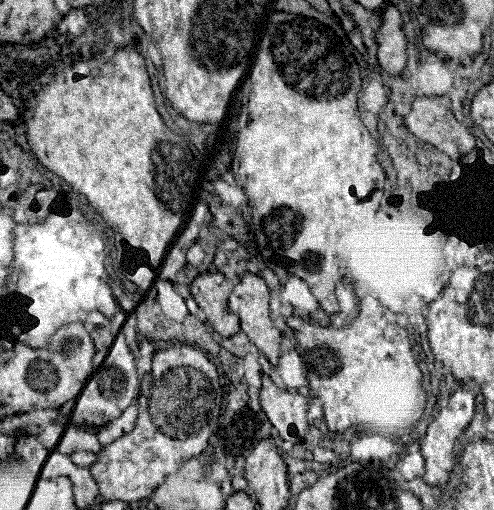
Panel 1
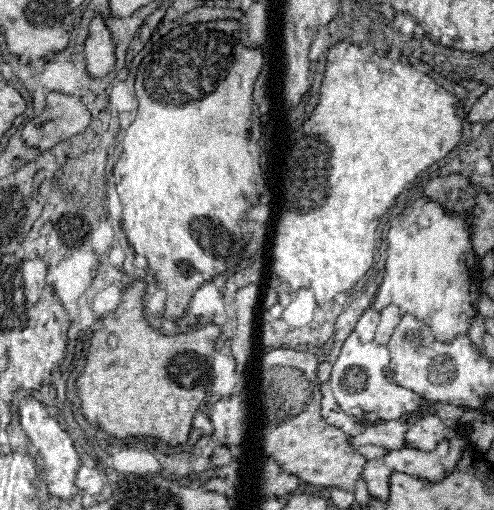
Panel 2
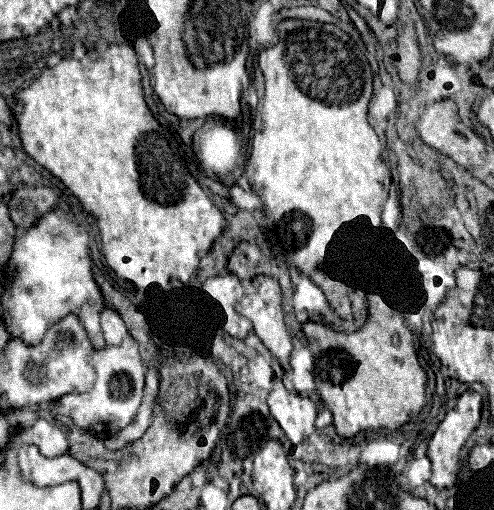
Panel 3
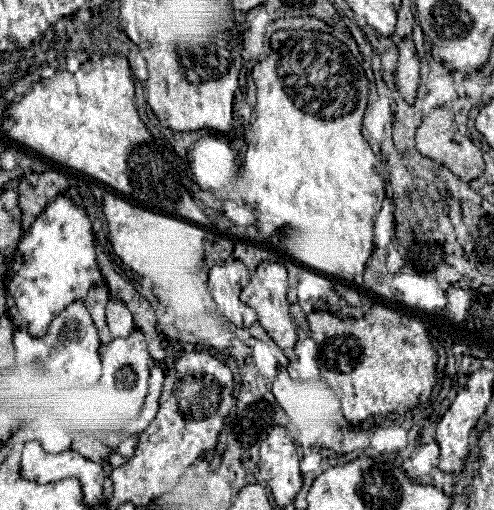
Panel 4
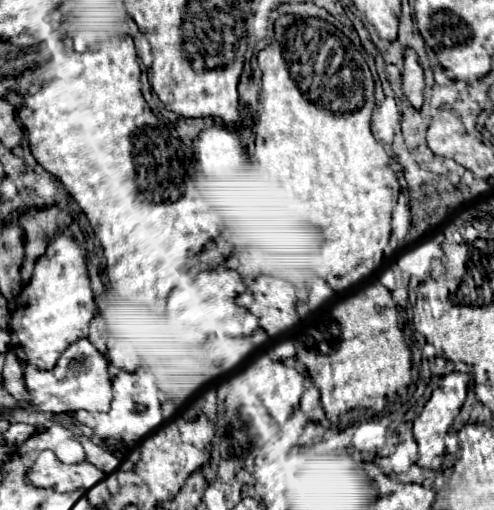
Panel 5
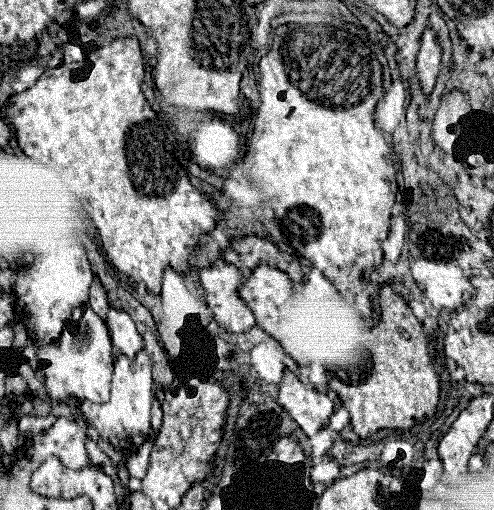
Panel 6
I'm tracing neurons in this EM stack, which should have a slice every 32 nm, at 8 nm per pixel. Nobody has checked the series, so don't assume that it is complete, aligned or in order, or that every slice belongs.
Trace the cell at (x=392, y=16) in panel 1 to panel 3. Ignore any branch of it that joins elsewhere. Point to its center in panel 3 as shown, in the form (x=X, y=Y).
(x=408, y=63)

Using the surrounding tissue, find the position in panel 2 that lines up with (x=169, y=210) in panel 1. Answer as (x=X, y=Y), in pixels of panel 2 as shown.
(x=314, y=209)

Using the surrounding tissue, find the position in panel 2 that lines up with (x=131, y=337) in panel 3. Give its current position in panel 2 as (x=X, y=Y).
(x=348, y=336)

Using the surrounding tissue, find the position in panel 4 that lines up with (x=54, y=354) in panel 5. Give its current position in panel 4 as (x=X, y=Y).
(x=48, y=317)

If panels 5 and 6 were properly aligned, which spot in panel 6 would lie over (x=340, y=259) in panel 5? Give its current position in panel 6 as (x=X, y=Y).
(x=338, y=250)

